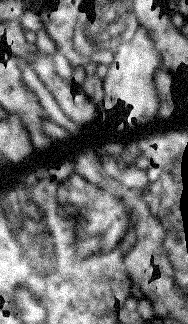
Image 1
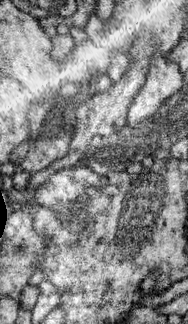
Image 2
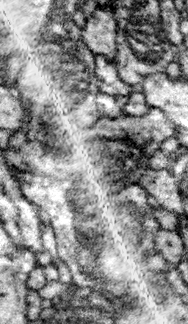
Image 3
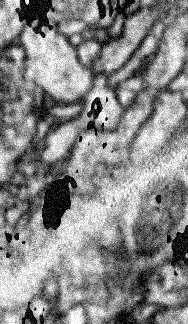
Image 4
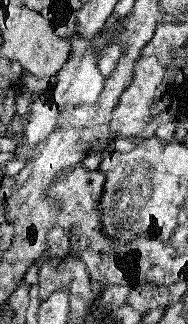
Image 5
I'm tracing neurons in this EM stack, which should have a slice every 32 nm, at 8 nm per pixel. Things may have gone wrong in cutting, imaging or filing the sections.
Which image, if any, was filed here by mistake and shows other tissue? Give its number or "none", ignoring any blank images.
3

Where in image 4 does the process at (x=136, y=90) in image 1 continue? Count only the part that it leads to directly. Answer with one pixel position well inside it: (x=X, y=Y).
(x=52, y=62)

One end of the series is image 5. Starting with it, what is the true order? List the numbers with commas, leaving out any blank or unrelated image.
5, 4, 1, 2

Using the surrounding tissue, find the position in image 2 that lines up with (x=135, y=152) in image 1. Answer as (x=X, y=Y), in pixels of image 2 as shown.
(x=30, y=140)

